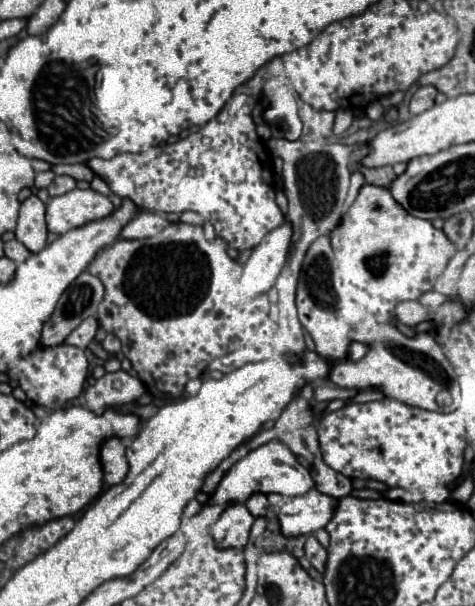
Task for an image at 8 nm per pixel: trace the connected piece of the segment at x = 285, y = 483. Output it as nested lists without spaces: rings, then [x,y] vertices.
[[[270,441],[250,451],[224,475],[216,493],[210,497],[210,501],[202,507],[202,511],[194,519],[208,521],[208,527],[210,527],[220,517],[220,513],[228,503],[244,503],[252,493],[282,493],[288,497],[296,497],[296,495],[304,495],[312,487],[314,487],[314,479],[310,471],[298,463],[296,455],[286,445],[278,441]]]

